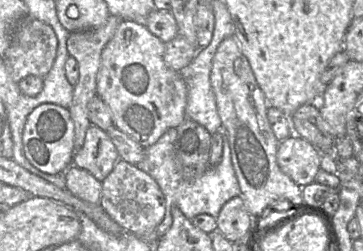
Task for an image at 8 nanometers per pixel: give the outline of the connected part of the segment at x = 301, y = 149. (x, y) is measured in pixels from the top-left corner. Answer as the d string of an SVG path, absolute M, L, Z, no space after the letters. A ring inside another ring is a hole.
M291 134L279 143L276 158L281 171L303 187L315 182L322 153L307 140Z

